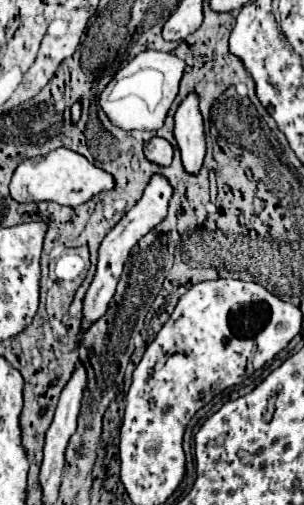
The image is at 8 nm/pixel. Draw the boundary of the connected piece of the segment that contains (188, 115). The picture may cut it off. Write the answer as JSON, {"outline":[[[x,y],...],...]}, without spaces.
{"outline":[[[195,92],[187,94],[175,112],[175,140],[179,144],[185,170],[189,174],[197,174],[205,158],[205,130]]]}

